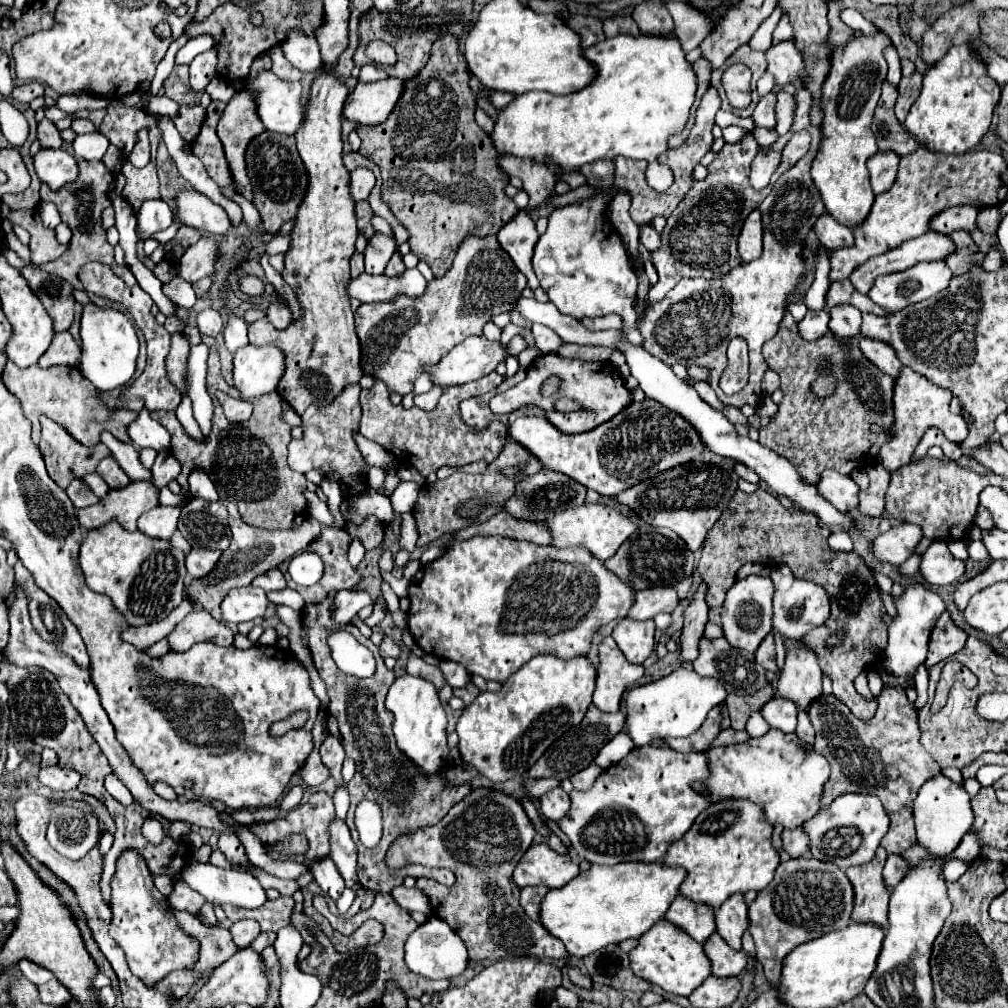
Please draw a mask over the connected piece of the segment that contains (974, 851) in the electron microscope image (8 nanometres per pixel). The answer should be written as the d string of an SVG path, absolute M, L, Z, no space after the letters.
M966 833L966 835L962 837L960 845L950 853L946 861L964 859L964 861L970 863L970 861L974 861L974 859L980 855L980 849L982 849L982 845L980 845L980 841L974 837L974 833L972 833L972 835Z

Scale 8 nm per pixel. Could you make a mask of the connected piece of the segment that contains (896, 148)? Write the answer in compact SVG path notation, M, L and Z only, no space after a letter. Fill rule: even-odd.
M888 81L882 85L882 97L878 101L876 113L874 113L874 135L878 139L878 147L882 151L894 151L900 157L916 151L920 145L912 135L900 125L900 121L894 115L896 105L896 87Z

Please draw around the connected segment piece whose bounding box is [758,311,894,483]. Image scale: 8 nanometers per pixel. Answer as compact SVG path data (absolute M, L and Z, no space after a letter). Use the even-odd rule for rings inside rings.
M788 311L784 313L784 319L780 323L780 331L776 333L774 339L770 339L764 345L762 353L764 353L768 367L780 375L780 389L784 393L784 399L778 407L778 413L772 417L772 421L764 429L760 429L758 441L764 447L778 453L780 457L786 457L798 469L802 481L806 481L806 483L818 481L818 473L822 473L822 469L836 469L838 473L850 475L854 469L864 469L864 467L872 465L874 463L872 447L878 445L878 451L880 451L880 447L886 441L890 441L890 431L894 425L894 411L892 411L894 377L884 375L874 363L870 363L862 355L862 351L858 349L856 343L852 343L852 347L846 351L846 347L842 347L840 341L836 341L832 333L814 341L804 341L798 333L798 323L792 319L792 315ZM822 361L834 363L834 371L844 375L844 385L836 387L834 397L818 399L812 393L812 383L816 381L816 377L822 369ZM876 425L882 431L874 431Z

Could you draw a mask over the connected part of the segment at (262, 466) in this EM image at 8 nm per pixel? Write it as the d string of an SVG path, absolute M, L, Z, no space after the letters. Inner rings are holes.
M278 393L254 399L252 423L230 423L218 401L214 401L214 427L212 435L196 443L192 441L174 413L152 411L150 417L164 425L170 433L170 453L180 461L182 475L178 477L180 487L188 493L188 475L194 467L202 467L216 485L220 499L236 501L240 517L244 523L258 529L294 529L306 517L306 499L302 489L306 487L306 477L288 467L288 443L292 441L292 427L282 421L282 401Z

